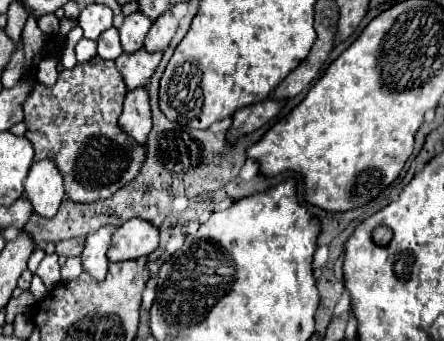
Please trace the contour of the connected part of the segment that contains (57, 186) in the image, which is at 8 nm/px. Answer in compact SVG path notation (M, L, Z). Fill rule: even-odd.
M42 159L30 167L24 181L24 195L32 203L34 213L42 217L54 217L64 199L64 181L54 161Z

